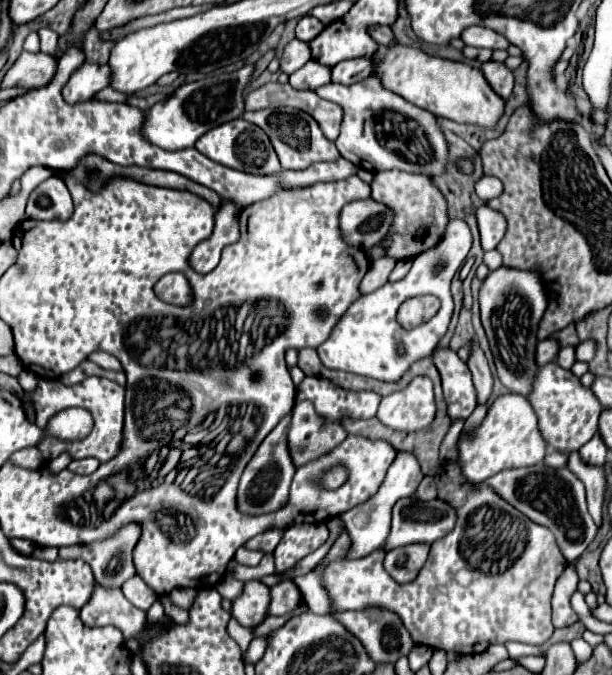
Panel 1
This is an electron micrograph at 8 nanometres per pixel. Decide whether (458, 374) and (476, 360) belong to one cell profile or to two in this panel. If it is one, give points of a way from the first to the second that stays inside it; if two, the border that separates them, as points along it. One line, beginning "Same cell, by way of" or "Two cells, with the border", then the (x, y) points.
Two cells, with the border (466, 361), (467, 368), (471, 371), (472, 374), (472, 381), (475, 385), (475, 390), (477, 391), (478, 404)

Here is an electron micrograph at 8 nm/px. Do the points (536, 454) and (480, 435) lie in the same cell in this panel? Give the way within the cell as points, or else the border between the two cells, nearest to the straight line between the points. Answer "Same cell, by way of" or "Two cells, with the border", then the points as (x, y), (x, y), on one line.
Same cell, by way of (528, 459), (521, 451), (490, 442)

